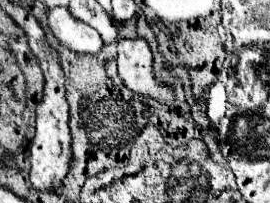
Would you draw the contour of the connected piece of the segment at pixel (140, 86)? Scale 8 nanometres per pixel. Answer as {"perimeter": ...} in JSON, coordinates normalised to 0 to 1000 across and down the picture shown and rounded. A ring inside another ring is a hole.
{"perimeter":[[[448,192],[433,222],[441,281],[441,369],[463,399],[463,419],[522,468],[574,478],[589,458],[589,409],[567,379],[559,310],[567,271],[552,251],[552,222],[537,192]]]}

